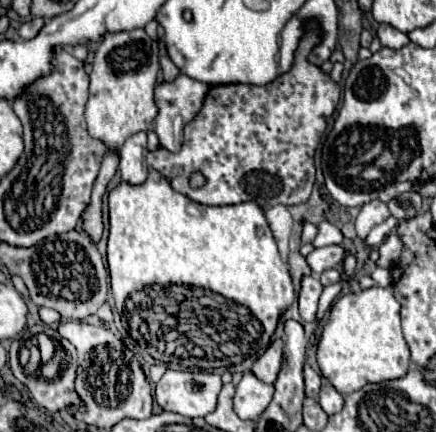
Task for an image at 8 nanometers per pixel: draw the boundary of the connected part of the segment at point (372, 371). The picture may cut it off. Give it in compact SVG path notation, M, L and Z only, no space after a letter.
M369 287L359 293L339 297L329 313L323 333L317 341L317 363L325 379L343 395L361 389L367 383L399 379L409 369L409 347L401 331L399 303L391 289Z

